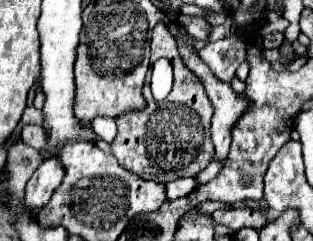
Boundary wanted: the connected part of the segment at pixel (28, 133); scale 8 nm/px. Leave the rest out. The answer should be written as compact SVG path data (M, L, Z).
M25 125L21 131L21 141L33 149L41 149L41 145L45 145L45 129L37 125Z

